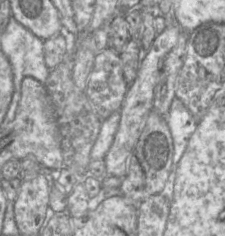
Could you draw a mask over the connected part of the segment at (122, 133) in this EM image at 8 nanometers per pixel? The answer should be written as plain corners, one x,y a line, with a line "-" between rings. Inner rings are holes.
171,16
165,29
157,34
146,56
141,60
137,76
129,85
125,98
120,108
120,122
113,143
104,157
106,175
102,179
102,187
112,189
120,187
128,167
129,159
139,140
141,132
146,124
147,118
153,109
154,88
158,82
164,59
176,45
180,33
183,31
179,24

